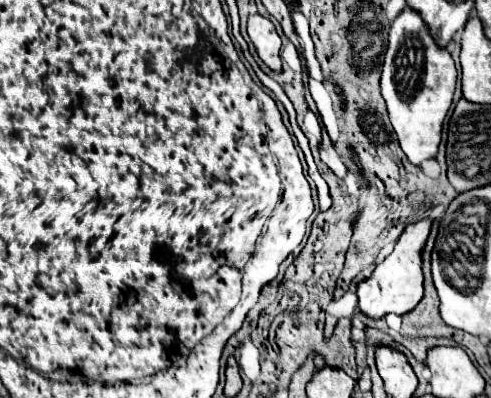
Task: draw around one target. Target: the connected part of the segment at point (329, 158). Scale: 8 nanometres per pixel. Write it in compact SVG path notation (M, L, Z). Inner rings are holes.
M321 140L321 144L319 144L319 158L335 172L335 176L345 178L347 168L345 168L345 164L341 162L339 154L335 152L335 148L331 146L331 140Z

